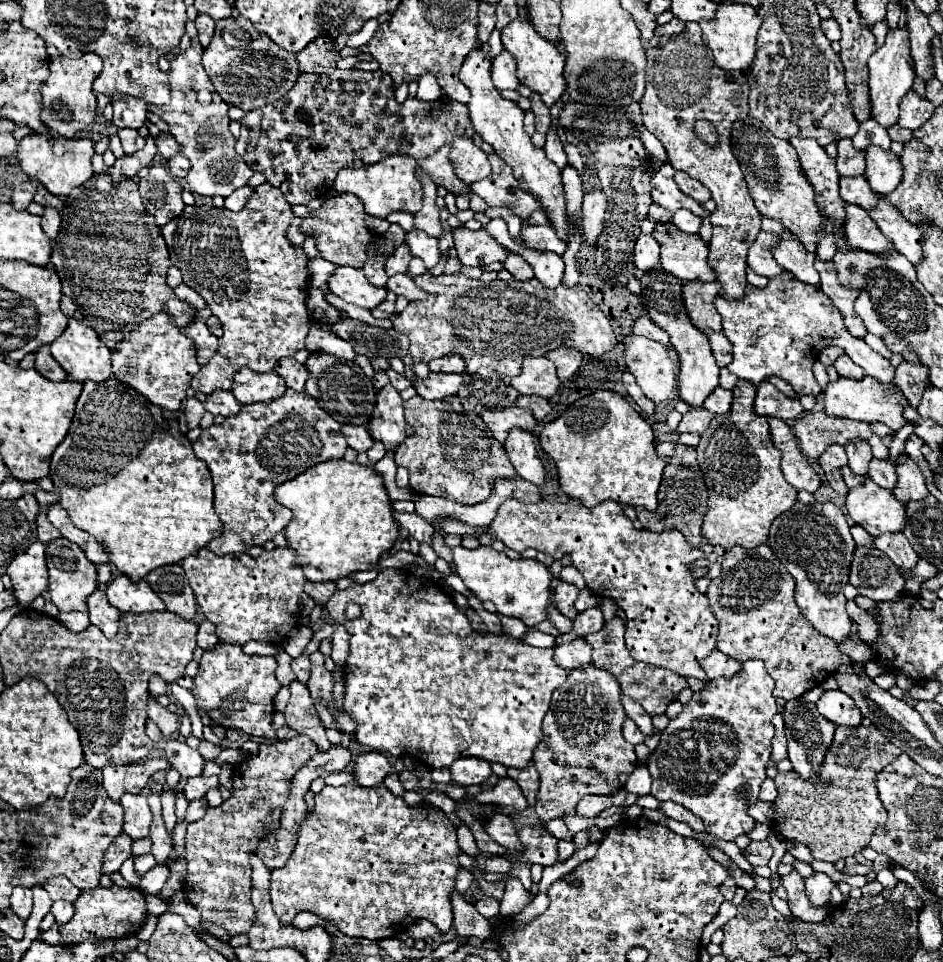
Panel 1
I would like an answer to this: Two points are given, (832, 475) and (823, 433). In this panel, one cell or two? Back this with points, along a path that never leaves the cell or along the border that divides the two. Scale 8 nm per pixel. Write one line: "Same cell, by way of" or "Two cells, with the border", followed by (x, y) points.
Two cells, with the border (815, 462), (818, 460), (818, 457), (822, 456), (822, 453), (825, 453), (825, 450), (829, 448), (830, 445), (838, 444), (844, 446)

